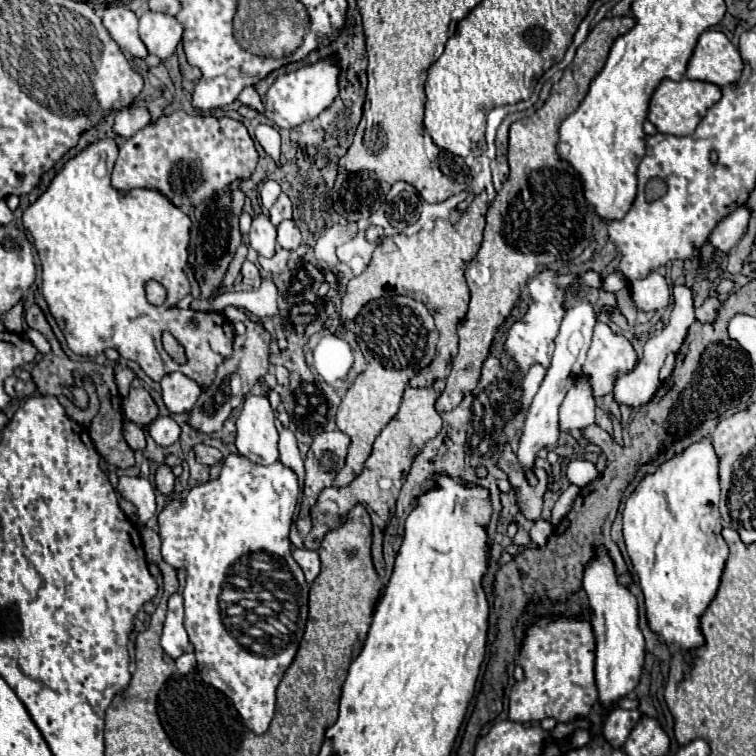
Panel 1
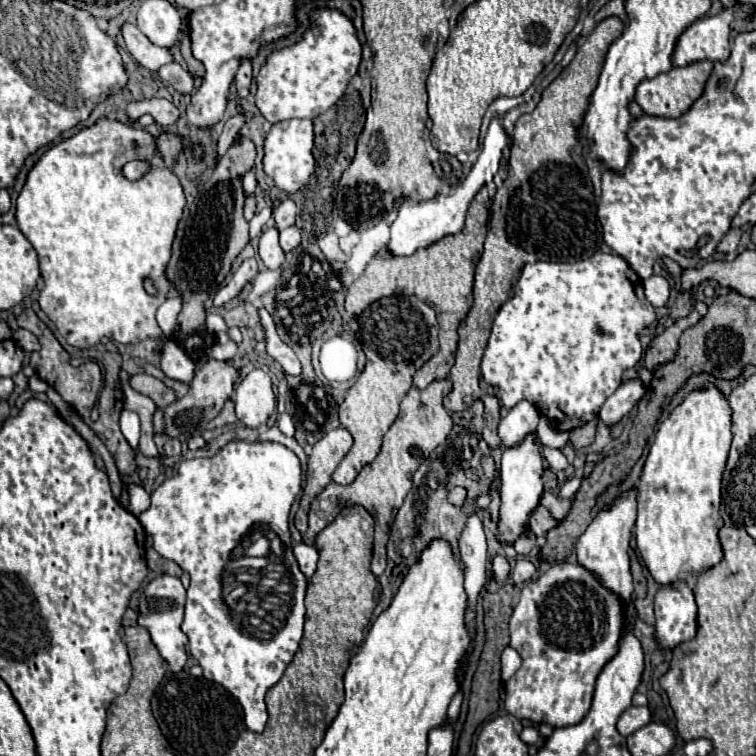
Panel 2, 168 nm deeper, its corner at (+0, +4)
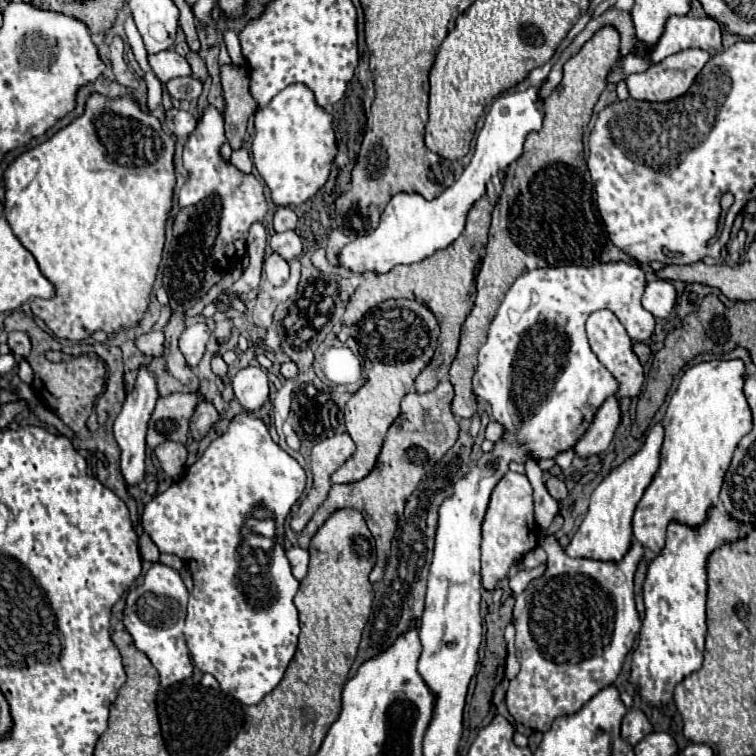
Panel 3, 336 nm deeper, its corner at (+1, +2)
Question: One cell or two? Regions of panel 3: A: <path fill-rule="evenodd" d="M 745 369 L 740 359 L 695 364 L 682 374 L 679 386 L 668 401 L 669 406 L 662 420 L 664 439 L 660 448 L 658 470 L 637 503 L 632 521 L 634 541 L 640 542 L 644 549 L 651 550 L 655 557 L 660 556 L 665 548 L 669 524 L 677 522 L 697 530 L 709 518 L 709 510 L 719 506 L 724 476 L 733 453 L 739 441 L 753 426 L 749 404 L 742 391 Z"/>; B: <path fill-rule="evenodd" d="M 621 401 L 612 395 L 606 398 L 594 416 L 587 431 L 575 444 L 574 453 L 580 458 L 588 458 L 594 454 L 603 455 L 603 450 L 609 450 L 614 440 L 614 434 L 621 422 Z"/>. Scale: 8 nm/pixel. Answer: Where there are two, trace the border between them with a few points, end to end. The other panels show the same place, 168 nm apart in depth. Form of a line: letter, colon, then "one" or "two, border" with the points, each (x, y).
A: one
B: one

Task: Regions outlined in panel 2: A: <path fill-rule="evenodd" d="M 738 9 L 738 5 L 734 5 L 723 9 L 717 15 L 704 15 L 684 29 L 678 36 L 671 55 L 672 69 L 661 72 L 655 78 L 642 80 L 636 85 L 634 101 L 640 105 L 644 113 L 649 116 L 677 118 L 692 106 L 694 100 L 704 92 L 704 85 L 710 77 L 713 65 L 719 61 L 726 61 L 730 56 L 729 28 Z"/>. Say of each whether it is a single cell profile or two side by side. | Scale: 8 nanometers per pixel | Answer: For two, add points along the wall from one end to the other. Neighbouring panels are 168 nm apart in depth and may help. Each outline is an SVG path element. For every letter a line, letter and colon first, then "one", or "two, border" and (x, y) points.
A: two, border (713, 64), (709, 59), (701, 59), (685, 65), (672, 65)

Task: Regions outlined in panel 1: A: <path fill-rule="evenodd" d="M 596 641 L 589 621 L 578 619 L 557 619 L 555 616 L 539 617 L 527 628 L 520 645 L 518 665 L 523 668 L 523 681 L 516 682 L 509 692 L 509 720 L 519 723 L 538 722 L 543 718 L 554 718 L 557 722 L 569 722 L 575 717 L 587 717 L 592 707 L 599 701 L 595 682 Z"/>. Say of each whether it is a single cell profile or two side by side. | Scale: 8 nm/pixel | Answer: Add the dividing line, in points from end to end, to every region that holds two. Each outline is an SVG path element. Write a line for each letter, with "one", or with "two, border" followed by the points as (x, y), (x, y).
A: one

